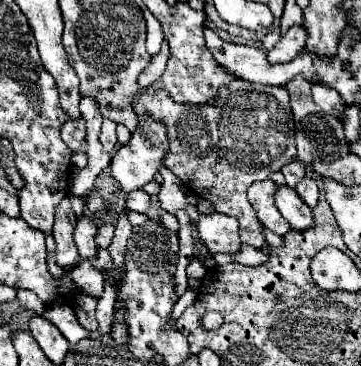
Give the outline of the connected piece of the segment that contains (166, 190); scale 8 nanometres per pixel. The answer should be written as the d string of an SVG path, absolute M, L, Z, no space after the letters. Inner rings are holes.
M163 166L159 170L163 182L158 193L158 199L161 207L169 213L175 214L178 210L185 209L190 212L192 223L196 224L199 212L196 206L189 205L186 196L184 185L173 173Z

